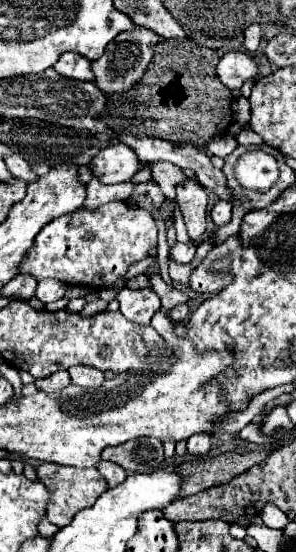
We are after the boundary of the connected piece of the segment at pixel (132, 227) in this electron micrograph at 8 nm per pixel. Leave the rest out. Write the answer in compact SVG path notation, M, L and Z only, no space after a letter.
M113 200L97 210L77 208L51 220L37 236L35 244L23 256L17 272L31 274L37 282L45 278L61 280L67 286L113 288L127 274L129 266L147 258L157 246L157 224L153 216L123 200Z

